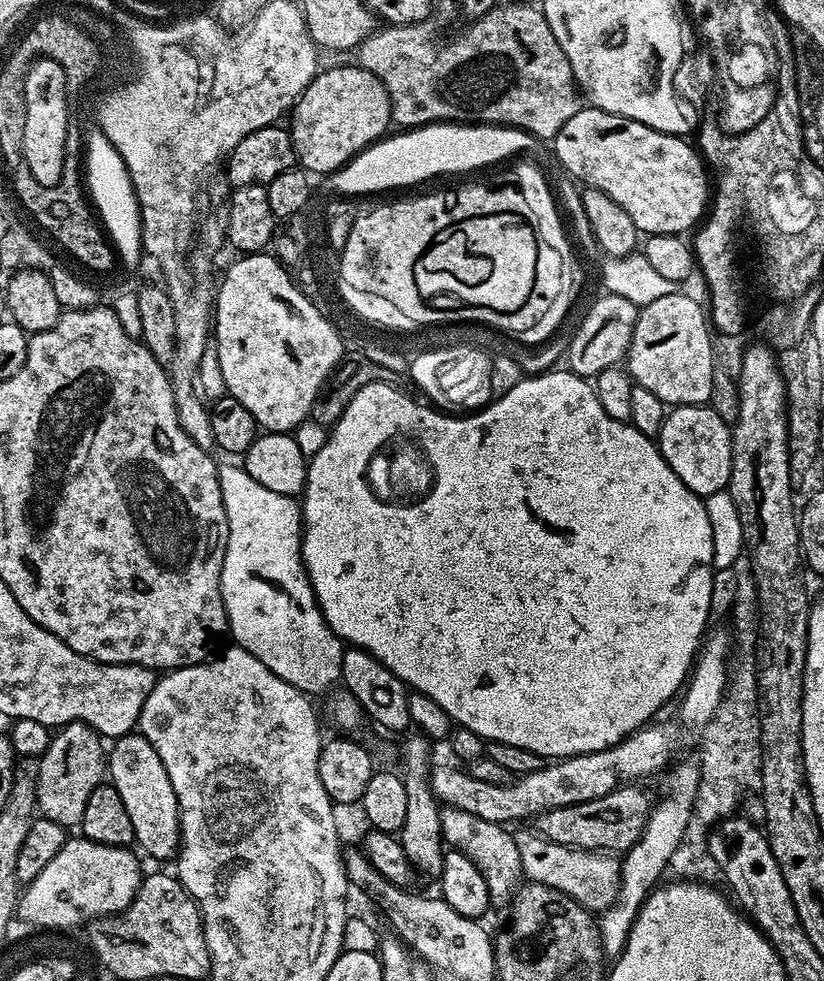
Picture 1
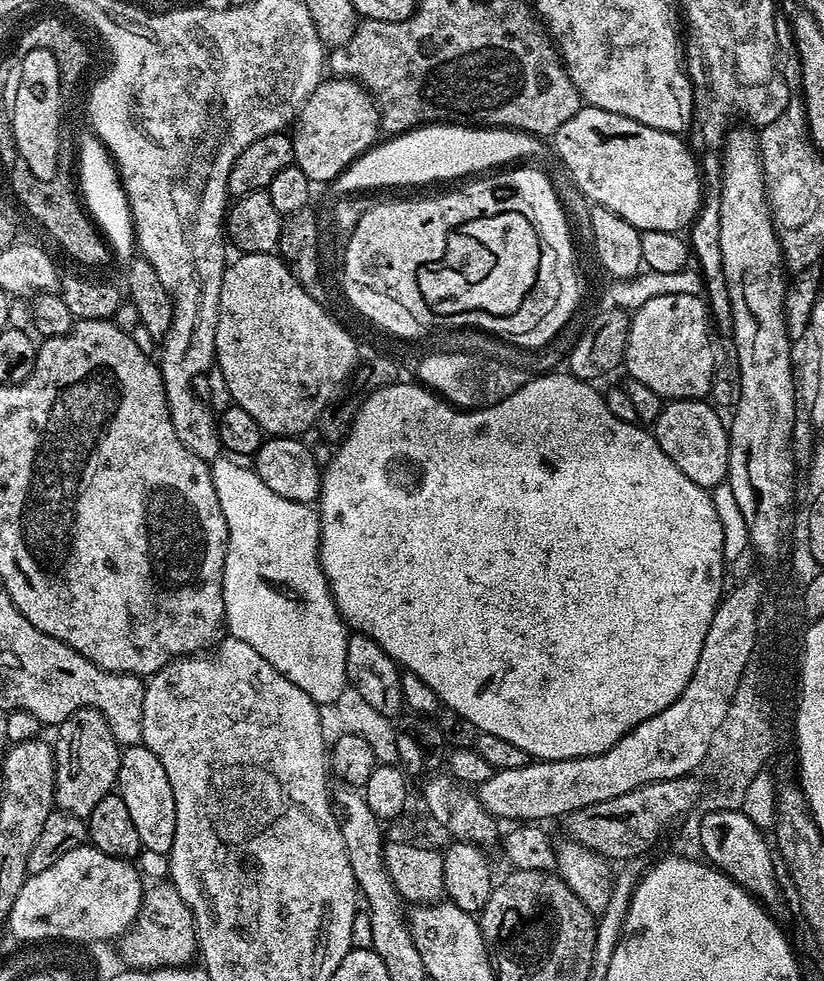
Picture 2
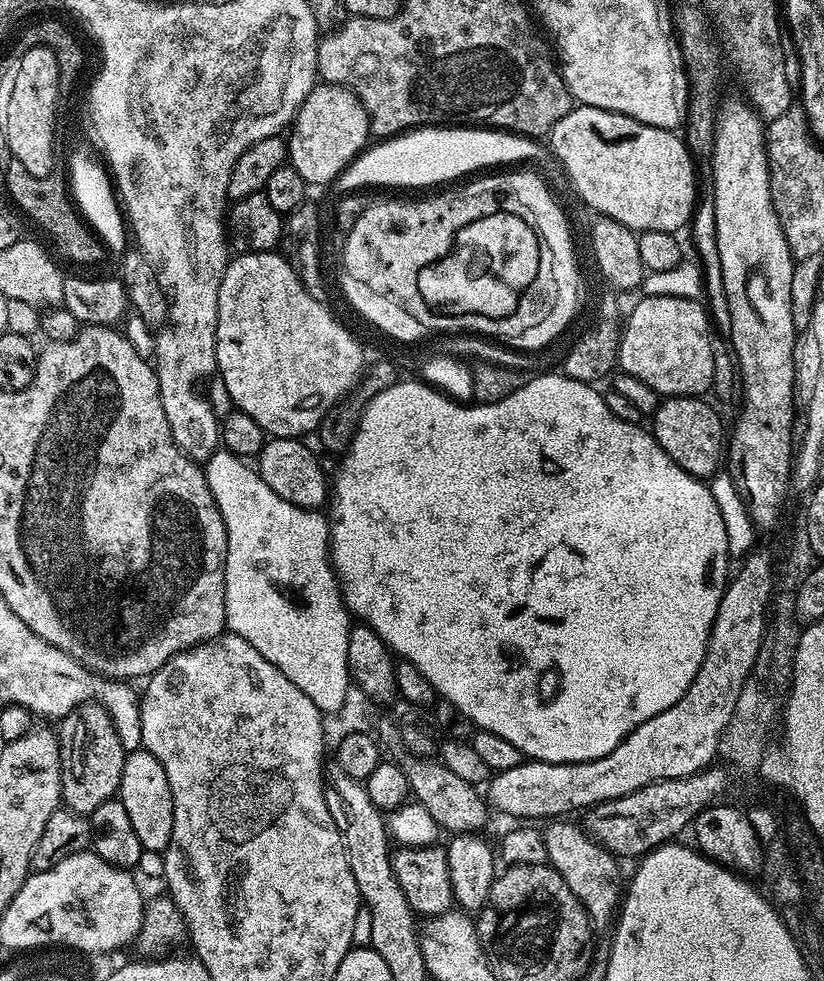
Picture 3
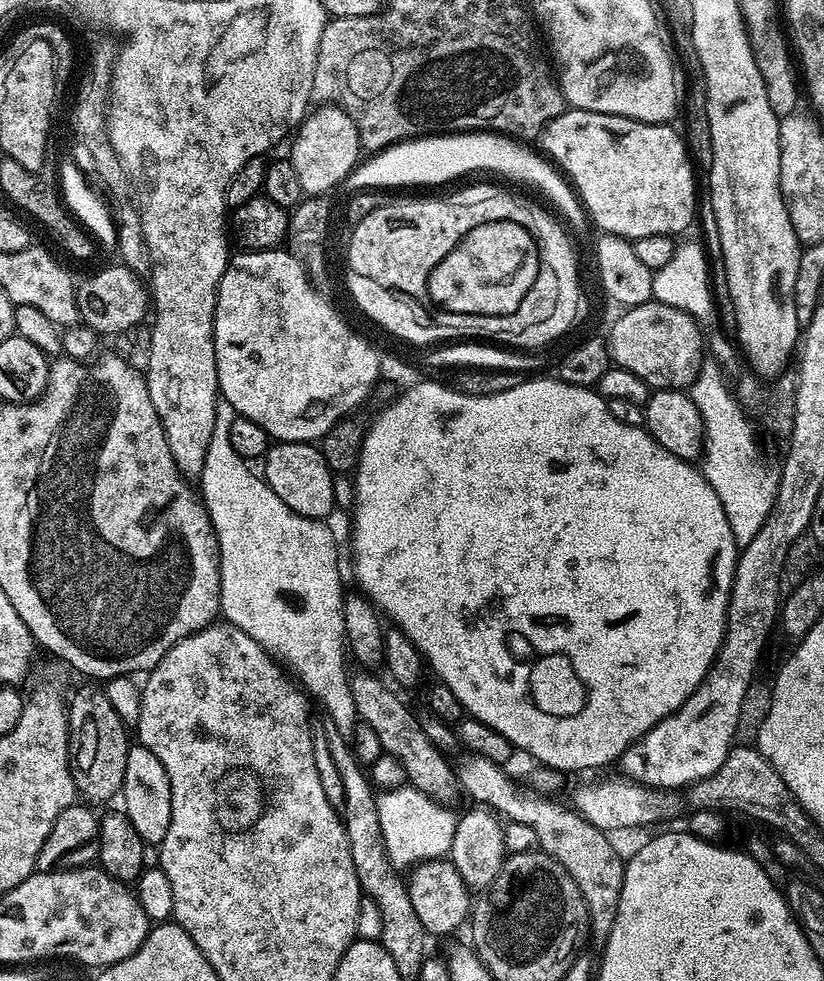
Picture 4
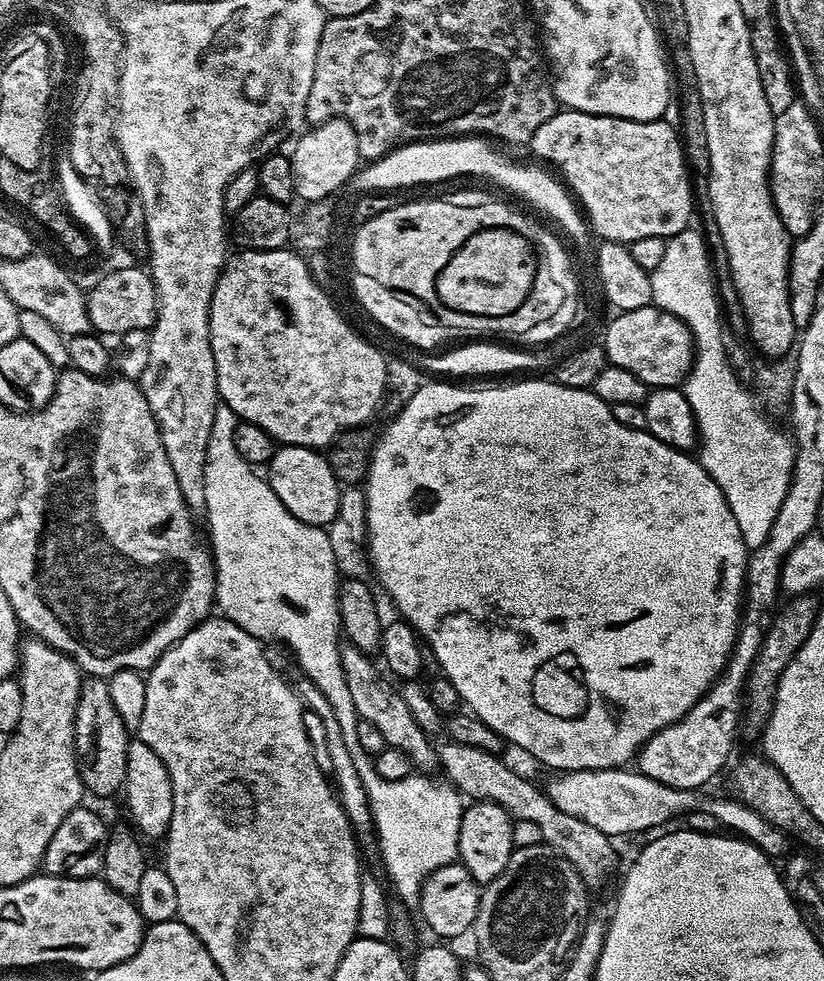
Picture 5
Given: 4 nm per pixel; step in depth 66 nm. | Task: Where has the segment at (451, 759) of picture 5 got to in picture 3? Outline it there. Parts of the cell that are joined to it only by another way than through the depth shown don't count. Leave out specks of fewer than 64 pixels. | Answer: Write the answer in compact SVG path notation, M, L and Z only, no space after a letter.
M552 818L543 825L544 854L547 863L551 864L558 874L574 890L574 898L582 902L588 920L597 933L613 927L622 903L622 880L620 884L620 864L613 853L609 852L595 836L583 827L571 824L568 818Z

